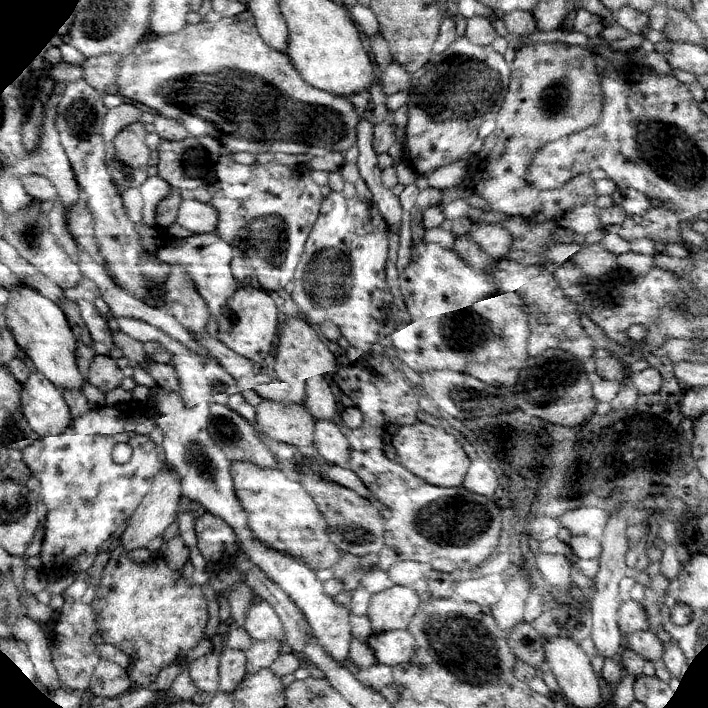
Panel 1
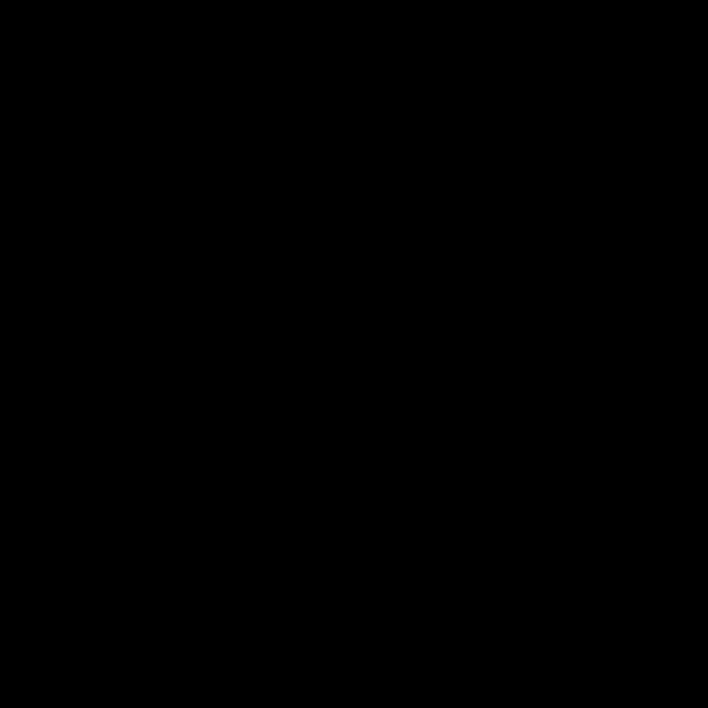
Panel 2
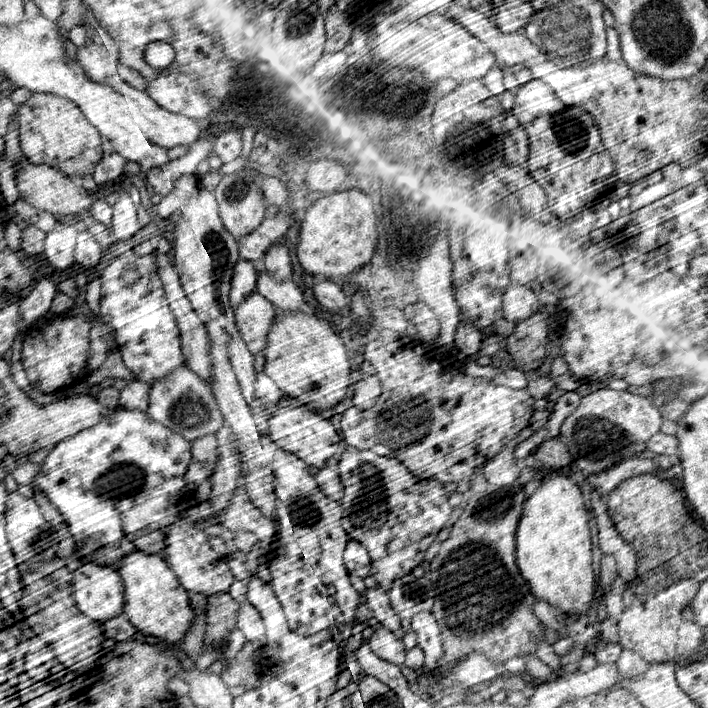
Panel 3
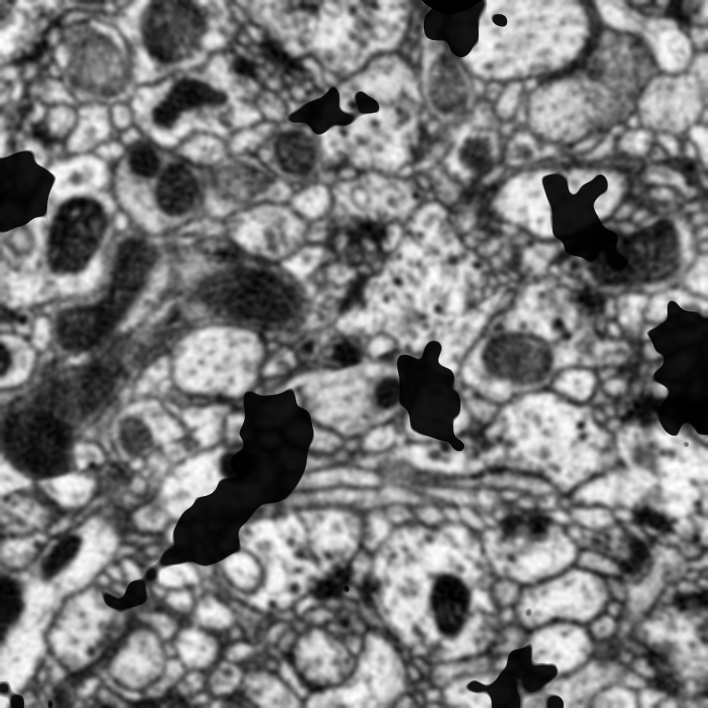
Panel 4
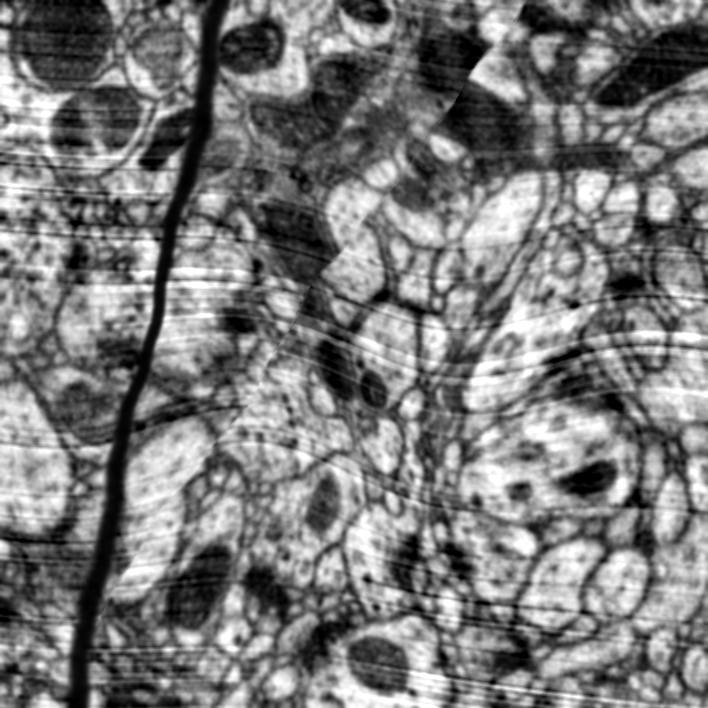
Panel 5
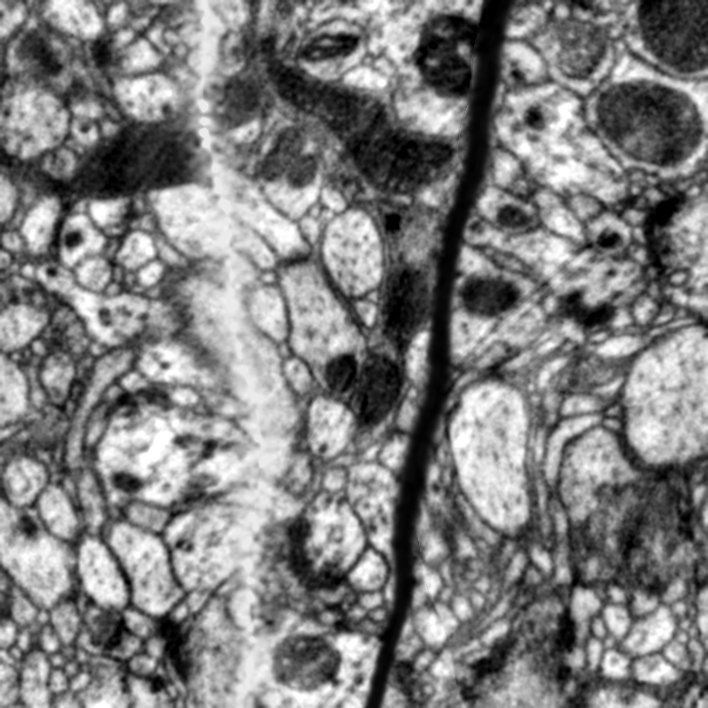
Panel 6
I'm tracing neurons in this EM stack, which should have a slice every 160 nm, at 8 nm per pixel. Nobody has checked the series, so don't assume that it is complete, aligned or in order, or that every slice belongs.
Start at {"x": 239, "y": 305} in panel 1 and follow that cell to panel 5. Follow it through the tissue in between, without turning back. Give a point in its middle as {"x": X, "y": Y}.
{"x": 380, "y": 444}

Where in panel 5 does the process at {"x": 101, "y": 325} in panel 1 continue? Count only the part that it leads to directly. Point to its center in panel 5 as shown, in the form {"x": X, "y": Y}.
{"x": 488, "y": 552}

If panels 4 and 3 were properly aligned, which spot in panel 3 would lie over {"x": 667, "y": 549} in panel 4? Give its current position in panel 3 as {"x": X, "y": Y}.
{"x": 226, "y": 676}

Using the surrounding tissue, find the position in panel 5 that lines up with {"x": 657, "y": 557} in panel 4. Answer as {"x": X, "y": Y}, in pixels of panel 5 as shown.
{"x": 492, "y": 687}

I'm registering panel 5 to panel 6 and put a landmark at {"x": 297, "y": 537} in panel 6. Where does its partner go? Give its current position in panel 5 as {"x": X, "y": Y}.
{"x": 398, "y": 547}

